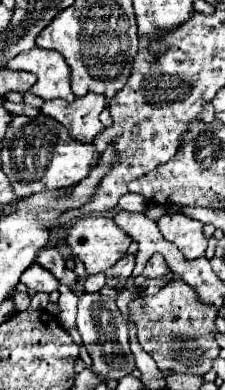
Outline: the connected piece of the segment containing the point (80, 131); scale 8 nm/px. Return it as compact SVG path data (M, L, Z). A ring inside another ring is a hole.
M85 94L83 98L75 98L73 102L49 100L43 104L41 112L69 128L75 140L91 142L105 128L99 120L99 114L105 106L107 98L103 98L101 94Z

